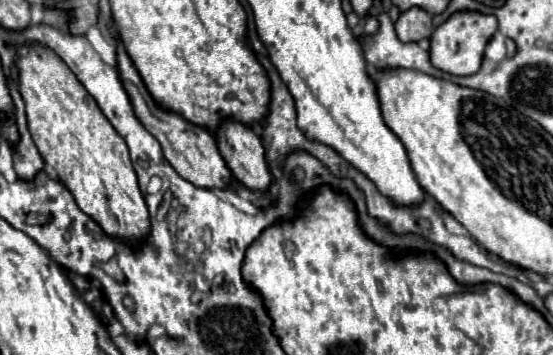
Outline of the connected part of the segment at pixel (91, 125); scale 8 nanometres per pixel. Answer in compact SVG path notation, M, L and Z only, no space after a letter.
M32 43L24 57L16 57L16 67L18 89L26 105L28 131L48 169L68 187L78 207L98 221L108 235L138 245L148 235L150 221L124 139L52 49Z

